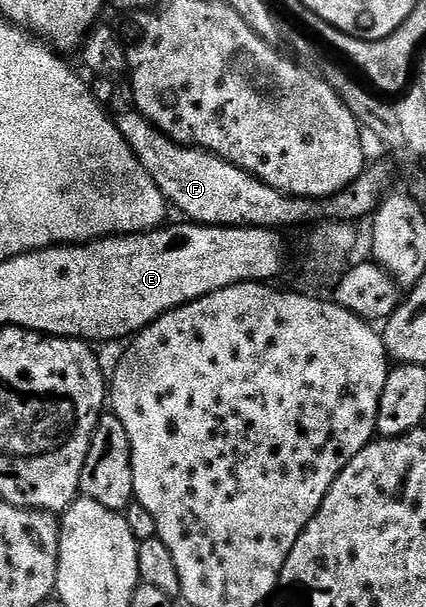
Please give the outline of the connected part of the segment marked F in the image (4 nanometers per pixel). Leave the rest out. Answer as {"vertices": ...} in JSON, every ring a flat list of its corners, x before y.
{"vertices":[[128,109,115,118,123,140,127,140,147,176,155,180,155,188,163,192,166,203,185,214,181,216,194,224,257,226,260,230,281,226,312,227,324,222,357,224,360,218,368,219,376,211,383,195,390,189,388,168,370,165,347,189,332,194,330,198,297,198,294,194,284,194,263,184,263,180,215,154,179,145,158,126,153,126,151,120,147,120,137,109]]}

